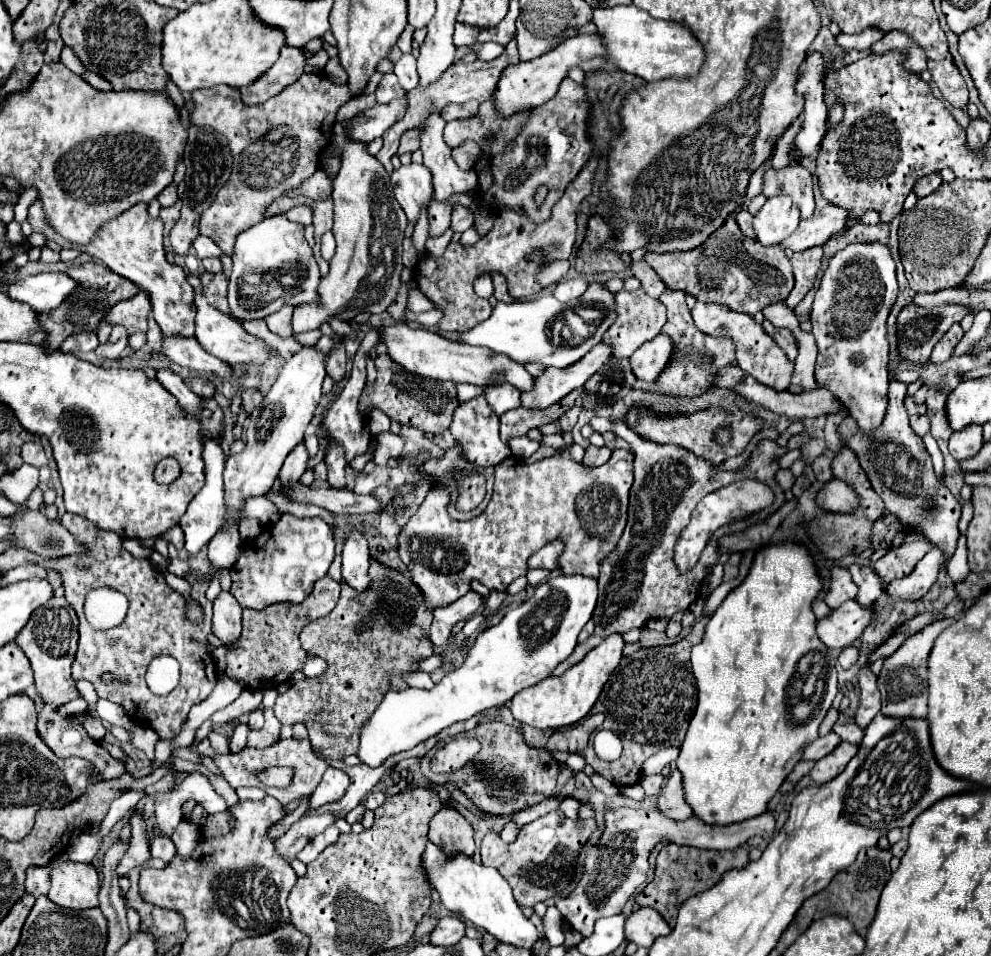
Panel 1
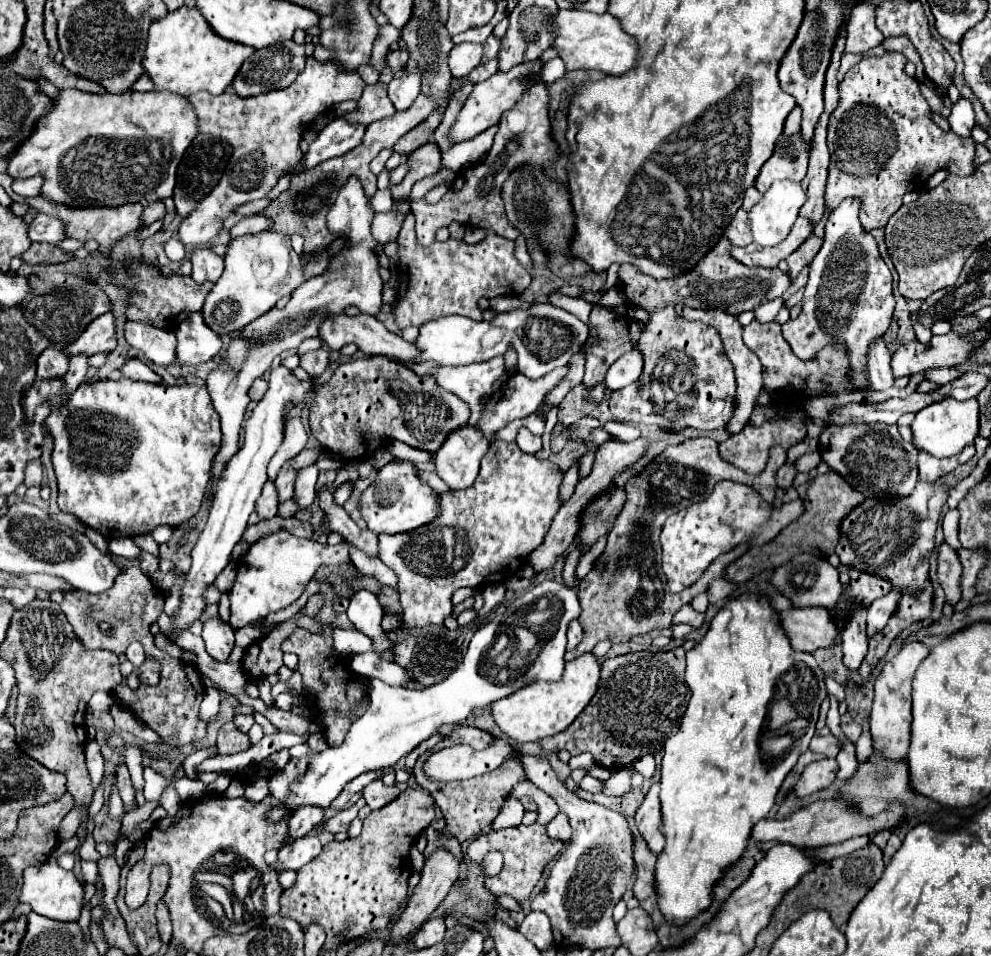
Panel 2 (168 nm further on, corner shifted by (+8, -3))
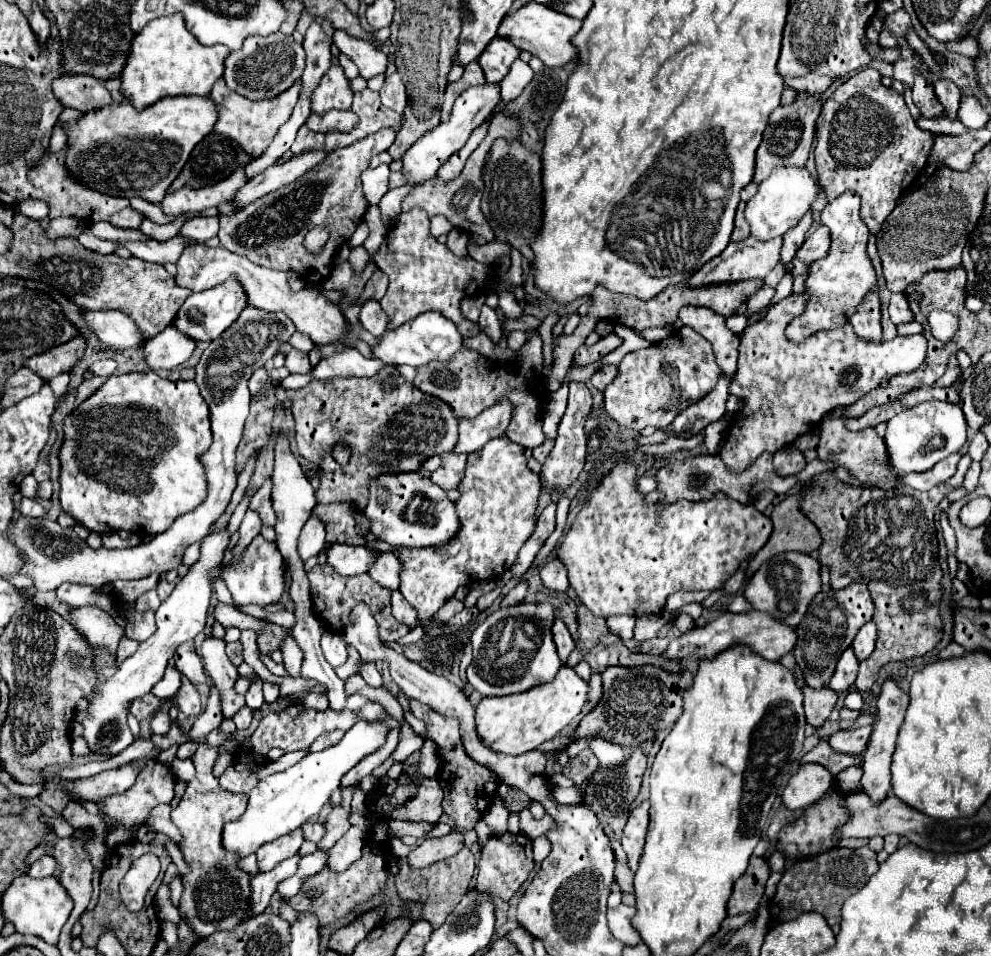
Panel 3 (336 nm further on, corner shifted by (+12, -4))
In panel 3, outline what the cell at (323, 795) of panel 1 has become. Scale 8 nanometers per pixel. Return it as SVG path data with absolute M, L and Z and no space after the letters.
M291 831L291 835L283 835L279 839L273 839L271 843L265 843L257 851L257 861L261 871L271 871L279 861L295 855L303 843L303 831Z

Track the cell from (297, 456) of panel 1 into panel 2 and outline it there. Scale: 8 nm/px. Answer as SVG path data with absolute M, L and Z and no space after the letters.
M267 482L263 486L259 500L255 502L255 512L259 514L261 520L267 520L267 518L273 518L277 514L277 508L279 508L279 502L275 498L275 486L273 486L273 482Z

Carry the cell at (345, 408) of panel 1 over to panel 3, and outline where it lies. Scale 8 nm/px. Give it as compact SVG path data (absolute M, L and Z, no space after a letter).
M267 477L265 483L261 485L261 489L253 495L249 507L259 511L263 525L275 525L275 511L271 507L271 477Z

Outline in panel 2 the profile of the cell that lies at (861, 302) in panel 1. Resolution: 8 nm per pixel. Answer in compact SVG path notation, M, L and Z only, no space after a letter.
M845 198L835 210L831 210L825 226L825 242L809 264L803 310L797 318L785 322L781 330L793 354L801 360L813 358L815 352L831 342L847 344L853 382L857 386L867 386L867 348L889 328L895 300L891 272L877 250L875 238L863 230L859 208L861 204L857 198Z

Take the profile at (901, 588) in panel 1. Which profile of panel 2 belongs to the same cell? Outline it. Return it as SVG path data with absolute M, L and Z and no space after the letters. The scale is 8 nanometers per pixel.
M891 590L887 596L883 596L871 604L871 608L867 610L867 636L869 638L879 634L885 628L887 620L895 612L897 602L899 602L899 592Z

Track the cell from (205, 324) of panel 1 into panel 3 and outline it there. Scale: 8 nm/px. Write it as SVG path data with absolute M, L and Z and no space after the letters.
M175 325L167 327L159 335L151 337L145 345L145 359L153 371L157 369L175 369L193 355L197 343L187 339L181 331L175 331Z

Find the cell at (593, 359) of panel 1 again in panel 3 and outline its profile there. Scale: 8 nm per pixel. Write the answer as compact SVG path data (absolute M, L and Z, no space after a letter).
M507 399L487 407L475 419L461 419L459 423L459 441L453 451L457 453L473 453L485 447L485 443L493 437L499 437L507 431L511 423L513 405Z

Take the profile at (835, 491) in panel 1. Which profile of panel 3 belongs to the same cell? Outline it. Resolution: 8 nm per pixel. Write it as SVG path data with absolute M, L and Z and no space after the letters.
M619 463L603 481L599 487L595 487L589 495L589 501L585 503L585 507L579 511L575 523L571 525L571 529L565 533L563 537L563 543L559 545L557 549L557 555L559 559L567 565L567 571L569 571L569 583L573 585L577 597L581 599L581 603L587 605L587 609L597 615L597 617L609 617L609 615L619 615L619 613L625 613L625 615L643 615L643 613L659 613L663 611L665 607L665 599L669 593L675 593L675 591L699 591L699 589L707 589L707 591L715 591L723 585L725 579L729 579L737 569L739 565L749 557L749 555L755 555L765 543L767 543L767 537L771 537L771 531L773 531L773 523L767 515L763 515L761 511L757 511L753 505L743 505L743 503L735 503L735 499L727 499L727 495L713 495L711 499L705 499L703 503L687 503L687 501L677 501L675 505L663 509L663 513L659 515L657 513L657 507L655 505L645 505L643 499L639 501L639 495L637 493L637 479L635 479L635 467L631 463Z

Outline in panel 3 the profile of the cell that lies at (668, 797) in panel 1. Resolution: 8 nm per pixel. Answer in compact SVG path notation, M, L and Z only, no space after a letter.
M643 801L639 807L635 807L629 815L629 821L625 825L623 833L623 849L629 857L629 867L631 871L637 871L639 859L643 855L643 843L645 843L645 833L649 825L649 801Z

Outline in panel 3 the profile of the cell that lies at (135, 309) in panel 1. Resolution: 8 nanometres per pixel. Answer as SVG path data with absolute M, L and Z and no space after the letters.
M77 335L75 339L53 347L49 351L43 351L39 355L33 355L25 361L25 367L37 371L43 379L57 377L59 373L65 373L75 367L75 361L83 359L83 353L87 349L87 341L83 335Z

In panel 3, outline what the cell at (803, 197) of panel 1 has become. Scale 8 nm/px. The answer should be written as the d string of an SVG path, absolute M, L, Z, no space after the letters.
M797 95L795 103L791 107L777 107L771 117L769 125L763 133L763 143L757 149L755 157L755 177L753 181L759 185L771 171L779 165L793 165L793 167L805 167L813 143L813 131L815 131L815 121L821 111L821 97L807 97L807 95Z

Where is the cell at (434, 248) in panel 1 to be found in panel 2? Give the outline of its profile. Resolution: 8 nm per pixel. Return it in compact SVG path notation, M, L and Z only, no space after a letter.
M537 82L511 110L503 114L489 154L481 162L461 170L453 186L437 204L429 204L425 200L411 202L411 212L417 220L419 242L429 246L435 240L435 230L449 226L451 222L461 222L463 226L471 228L485 228L507 240L515 240L519 232L507 222L501 202L501 186L515 166L533 164L535 168L545 168L553 158L557 158L557 144L551 140L551 124L547 122L547 90L543 82Z

